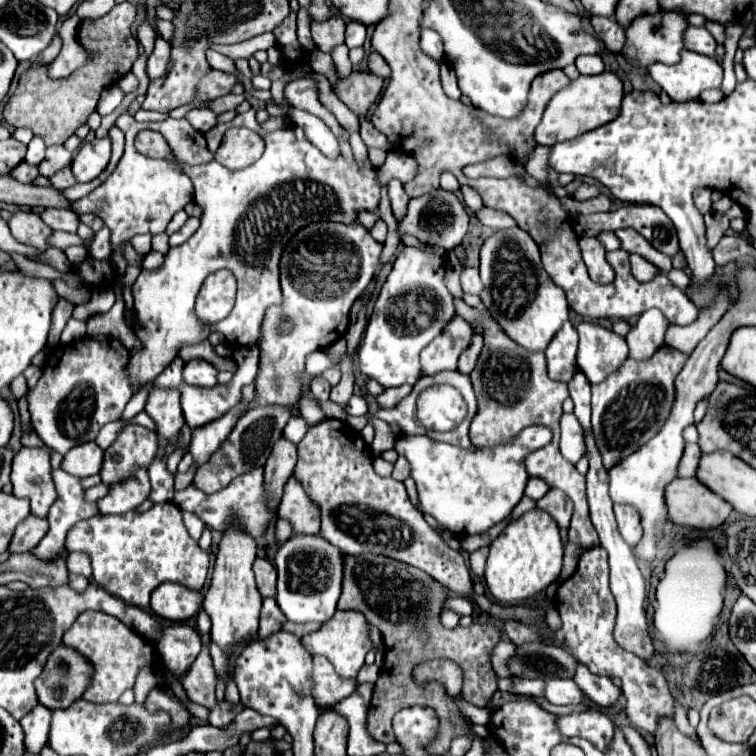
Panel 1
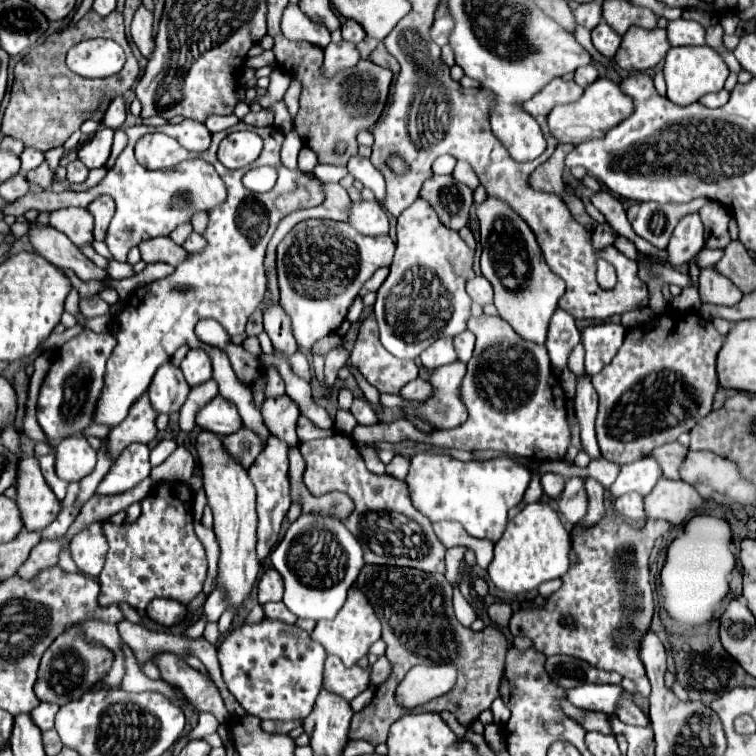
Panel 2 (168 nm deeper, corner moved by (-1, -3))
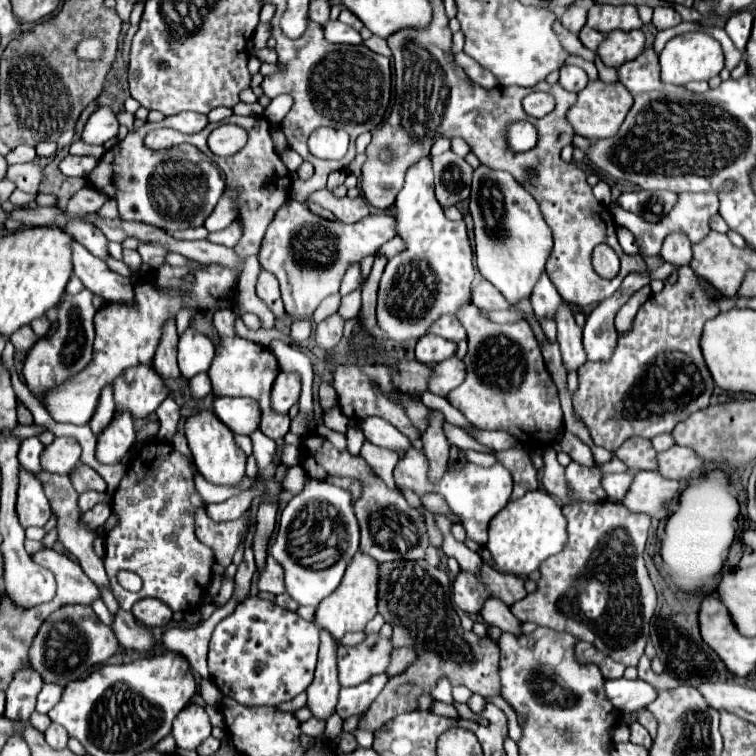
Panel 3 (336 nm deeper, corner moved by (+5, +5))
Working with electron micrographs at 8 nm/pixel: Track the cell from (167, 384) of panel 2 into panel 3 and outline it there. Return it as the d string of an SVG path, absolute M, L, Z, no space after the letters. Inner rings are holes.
M169 320L163 328L161 342L159 342L155 358L151 362L151 366L163 380L175 380L181 376L181 372L177 368L177 340L179 340L179 336L175 330L175 322Z

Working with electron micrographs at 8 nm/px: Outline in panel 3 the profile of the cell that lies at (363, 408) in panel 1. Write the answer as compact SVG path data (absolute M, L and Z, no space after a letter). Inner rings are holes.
M367 416L359 422L365 438L381 448L389 448L389 450L399 450L403 448L405 452L411 448L409 438L405 438L393 424L389 424L387 420L379 418L379 416Z

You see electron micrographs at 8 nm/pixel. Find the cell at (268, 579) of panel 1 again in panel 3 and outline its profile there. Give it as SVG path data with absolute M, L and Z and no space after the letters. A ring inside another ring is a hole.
M267 556L267 564L265 570L259 574L257 578L257 588L261 592L271 592L271 594L283 594L285 592L285 584L283 584L283 568L271 558Z

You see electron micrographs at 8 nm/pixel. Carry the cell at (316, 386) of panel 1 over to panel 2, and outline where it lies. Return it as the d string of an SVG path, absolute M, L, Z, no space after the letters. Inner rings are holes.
M345 344L333 348L333 350L329 350L329 352L325 354L325 380L327 380L329 386L335 384L337 372L345 366L347 358L349 358L349 350L347 350Z

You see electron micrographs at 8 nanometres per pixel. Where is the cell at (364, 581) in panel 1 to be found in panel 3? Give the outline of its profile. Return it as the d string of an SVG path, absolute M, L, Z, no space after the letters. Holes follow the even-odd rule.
M425 560L383 562L383 564L379 564L379 596L377 596L377 600L379 600L379 614L385 618L387 624L393 626L393 634L391 634L393 646L395 648L409 646L409 648L415 650L417 658L403 674L397 674L397 676L389 678L387 686L381 690L381 694L373 700L369 710L359 720L361 730L375 732L375 730L379 730L379 726L383 726L391 718L399 716L401 712L417 710L419 708L419 698L423 694L431 694L431 690L435 688L435 684L443 676L447 676L453 686L467 686L473 694L479 694L479 696L495 696L495 694L499 694L499 690L501 690L499 676L497 676L497 670L499 670L499 646L489 636L481 638L475 632L465 632L461 628L459 616L457 616L457 612L453 610L453 604L451 604L451 580L447 578L445 570L429 566ZM407 682L417 682L419 688L415 688L407 696L397 696L395 690L401 684L407 684Z

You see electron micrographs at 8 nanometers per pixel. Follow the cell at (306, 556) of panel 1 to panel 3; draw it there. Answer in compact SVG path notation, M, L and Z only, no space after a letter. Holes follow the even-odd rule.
M307 478L303 492L297 494L281 512L279 526L269 546L269 554L285 570L287 594L301 606L317 606L323 598L333 594L335 588L341 584L345 568L357 550L359 550L359 524L353 514L351 494L347 490L341 490L337 486L331 486L321 480L313 480L313 478Z

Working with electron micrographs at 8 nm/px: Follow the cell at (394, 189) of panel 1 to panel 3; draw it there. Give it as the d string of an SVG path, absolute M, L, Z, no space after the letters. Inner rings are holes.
M429 156L423 158L421 162L417 162L415 166L411 166L407 170L407 176L405 176L405 184L401 188L401 192L397 194L397 200L395 200L395 220L397 220L397 226L395 226L395 234L405 242L405 250L401 250L397 256L393 256L387 266L385 266L385 272L381 276L381 282L379 282L379 292L377 292L377 324L379 328L387 334L387 338L391 342L397 342L397 344L405 344L405 342L411 342L411 340L417 340L421 336L425 336L431 328L433 322L437 322L443 314L457 314L463 306L467 306L471 300L471 284L473 284L473 278L475 278L475 268L473 268L473 250L471 250L471 244L469 244L469 236L467 236L467 228L465 228L465 222L451 222L445 214L443 214L443 208L439 206L435 194L433 194L433 170L431 170L431 162L429 162Z

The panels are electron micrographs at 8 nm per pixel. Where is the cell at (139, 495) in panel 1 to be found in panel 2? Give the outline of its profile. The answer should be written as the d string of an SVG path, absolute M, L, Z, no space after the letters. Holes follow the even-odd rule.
M131 444L125 448L117 462L113 462L109 474L101 480L99 494L121 494L137 486L151 472L149 448L145 444Z

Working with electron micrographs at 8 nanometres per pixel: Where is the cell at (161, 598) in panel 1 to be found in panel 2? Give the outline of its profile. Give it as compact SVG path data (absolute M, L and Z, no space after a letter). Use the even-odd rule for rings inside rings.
M157 598L147 606L147 616L165 628L171 628L185 618L185 606L175 600Z

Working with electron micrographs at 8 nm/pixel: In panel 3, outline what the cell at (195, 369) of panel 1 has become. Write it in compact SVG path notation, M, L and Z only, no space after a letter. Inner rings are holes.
M187 328L185 334L179 338L179 370L185 378L193 378L199 372L207 372L213 356L215 356L215 346L213 342L197 332L195 328Z

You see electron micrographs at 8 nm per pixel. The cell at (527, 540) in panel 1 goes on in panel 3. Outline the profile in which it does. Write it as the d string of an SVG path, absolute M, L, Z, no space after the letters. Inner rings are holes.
M543 490L527 492L519 500L511 500L493 520L489 522L489 542L487 550L499 572L515 574L527 578L531 572L539 570L541 562L549 556L559 554L567 544L567 520L561 512L561 506Z

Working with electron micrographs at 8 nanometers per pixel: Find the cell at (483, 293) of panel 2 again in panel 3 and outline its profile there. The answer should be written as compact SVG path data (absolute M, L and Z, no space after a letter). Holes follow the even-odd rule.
M485 278L475 282L471 290L471 302L481 310L507 310L509 308L501 292L493 284L489 284Z

